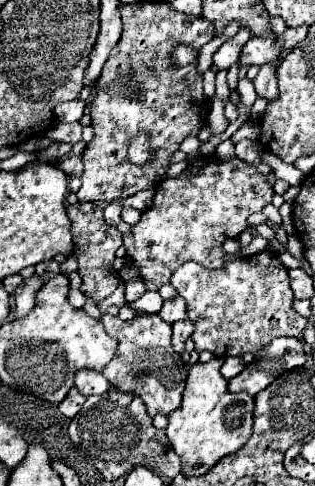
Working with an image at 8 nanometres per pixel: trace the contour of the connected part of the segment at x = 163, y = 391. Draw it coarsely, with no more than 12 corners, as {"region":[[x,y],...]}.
{"region":[[103,314],[117,338],[105,378],[135,392],[149,416],[181,404],[187,366],[171,324]]}

